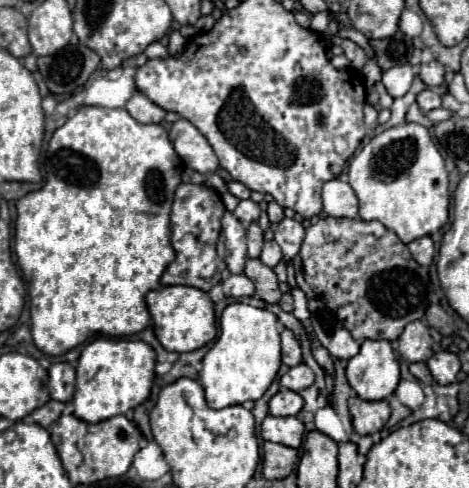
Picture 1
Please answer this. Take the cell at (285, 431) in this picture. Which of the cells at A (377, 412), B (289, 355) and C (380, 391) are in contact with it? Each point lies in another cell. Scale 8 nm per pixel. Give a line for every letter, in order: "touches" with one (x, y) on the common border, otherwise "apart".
A: apart
B: apart
C: apart

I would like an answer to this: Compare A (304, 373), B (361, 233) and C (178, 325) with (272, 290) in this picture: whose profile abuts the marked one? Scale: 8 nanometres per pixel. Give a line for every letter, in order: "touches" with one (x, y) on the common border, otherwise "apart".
A: apart
B: apart
C: apart

